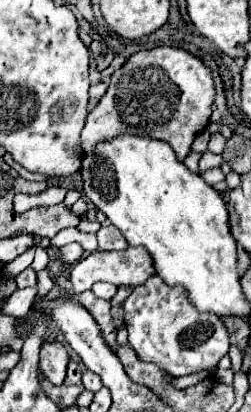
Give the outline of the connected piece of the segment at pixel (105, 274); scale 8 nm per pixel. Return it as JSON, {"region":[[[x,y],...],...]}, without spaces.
{"region":[[[128,247],[124,251],[96,251],[96,253],[90,253],[86,259],[80,259],[76,267],[72,267],[72,273],[70,273],[72,295],[80,295],[86,289],[92,289],[96,281],[108,281],[118,287],[120,285],[138,287],[138,285],[144,285],[146,279],[152,277],[154,273],[156,273],[154,261],[144,247]]]}

